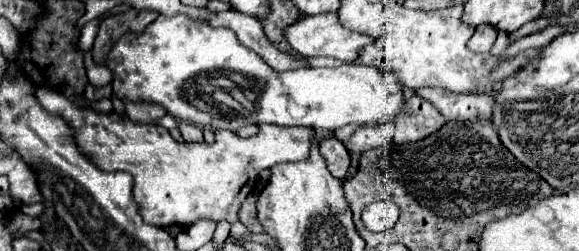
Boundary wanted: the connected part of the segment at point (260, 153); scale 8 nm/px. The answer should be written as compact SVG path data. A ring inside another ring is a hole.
M36 88L36 96L46 112L66 120L66 124L72 128L78 152L94 166L104 172L132 174L132 196L138 204L138 212L146 224L158 228L162 224L190 228L200 218L210 218L214 222L228 220L230 224L236 222L238 208L262 170L282 162L306 160L312 142L320 144L324 138L328 138L312 128L260 126L260 132L250 138L240 138L228 130L216 130L214 144L180 144L162 126L136 124L130 118L120 118L114 112L98 114L92 108L80 110L58 90Z

